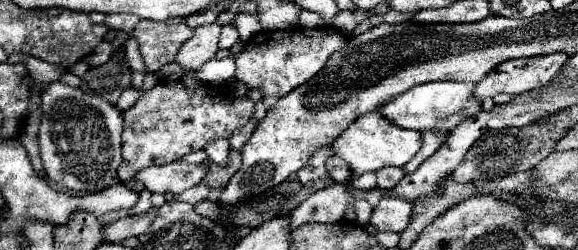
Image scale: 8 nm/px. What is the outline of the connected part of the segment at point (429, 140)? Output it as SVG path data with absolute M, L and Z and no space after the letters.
M422 130L422 150L418 150L418 154L404 166L406 172L414 172L428 156L432 156L440 146L442 142L446 140L444 134L434 134L434 130Z

